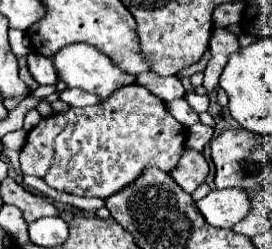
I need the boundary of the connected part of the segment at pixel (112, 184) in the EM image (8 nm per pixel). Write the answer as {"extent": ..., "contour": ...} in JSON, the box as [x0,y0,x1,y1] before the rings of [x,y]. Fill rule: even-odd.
{"extent":[19,85,185,199],"contour":[[[129,85],[125,89],[119,89],[111,97],[111,101],[105,101],[103,105],[71,107],[67,113],[57,113],[47,119],[43,117],[29,131],[19,161],[21,161],[21,171],[25,175],[41,177],[49,187],[57,191],[103,199],[111,197],[111,193],[117,193],[119,189],[135,181],[147,165],[155,165],[169,173],[179,163],[183,145],[185,145],[185,127],[169,115],[165,103],[153,93],[149,93],[145,87]]]}

